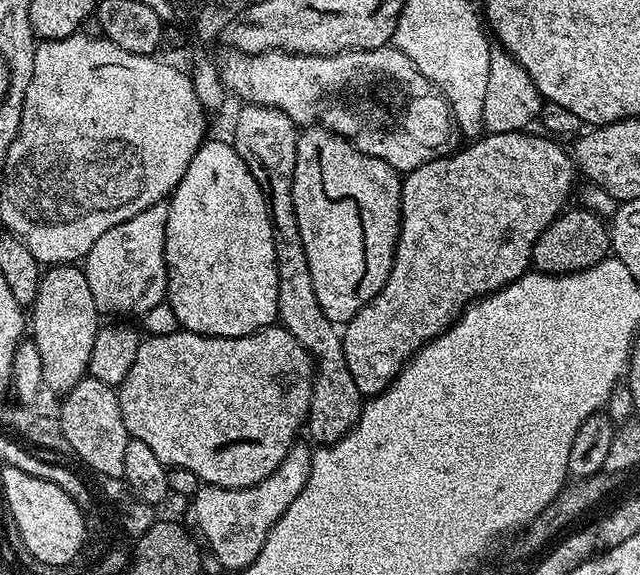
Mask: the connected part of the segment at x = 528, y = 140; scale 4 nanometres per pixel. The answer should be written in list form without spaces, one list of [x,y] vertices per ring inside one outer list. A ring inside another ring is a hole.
[[[519,131],[517,133],[486,133],[471,140],[467,149],[451,152],[444,157],[437,157],[412,172],[402,177],[402,225],[398,228],[398,244],[394,246],[394,262],[392,271],[380,287],[380,291],[356,315],[351,321],[347,321],[342,334],[342,350],[348,359],[348,371],[352,371],[352,379],[356,379],[356,387],[360,387],[363,398],[372,399],[377,393],[383,393],[392,384],[401,371],[418,350],[424,348],[433,337],[438,337],[446,332],[455,321],[458,320],[462,310],[467,305],[478,300],[479,297],[487,297],[502,289],[505,285],[511,285],[516,279],[520,279],[531,268],[536,239],[552,222],[558,218],[558,214],[567,208],[566,200],[575,192],[574,177],[576,178],[576,166],[573,156],[568,152],[561,140],[550,135],[537,137],[534,131]]]

